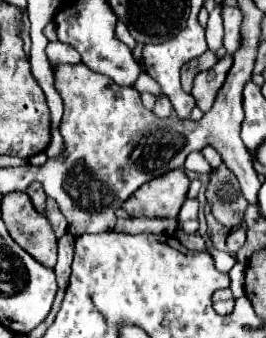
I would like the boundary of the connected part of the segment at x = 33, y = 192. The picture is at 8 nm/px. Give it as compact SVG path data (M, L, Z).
M32 182L32 188L26 188L26 192L30 194L30 198L32 198L32 202L34 202L34 206L36 206L36 210L40 212L40 214L46 214L46 192L44 192L44 188L42 188L42 184L38 184L38 182Z

